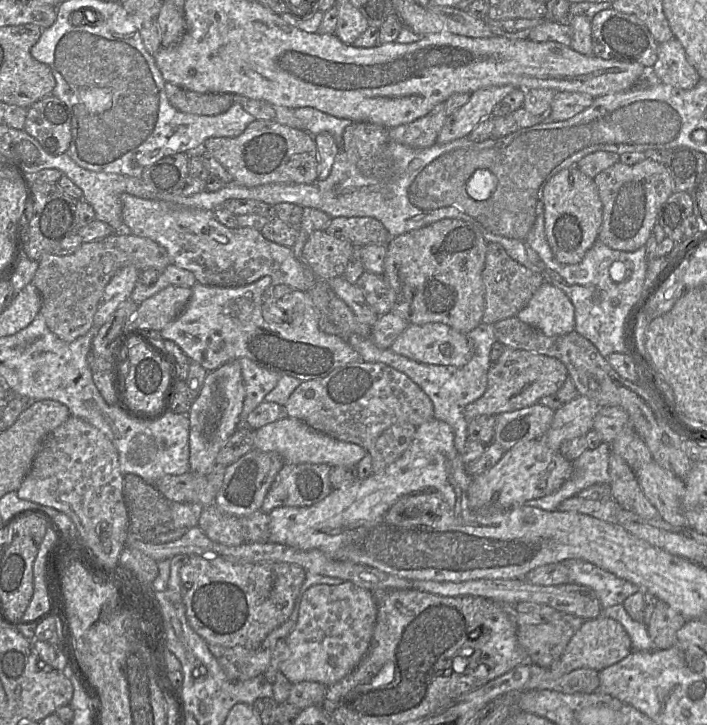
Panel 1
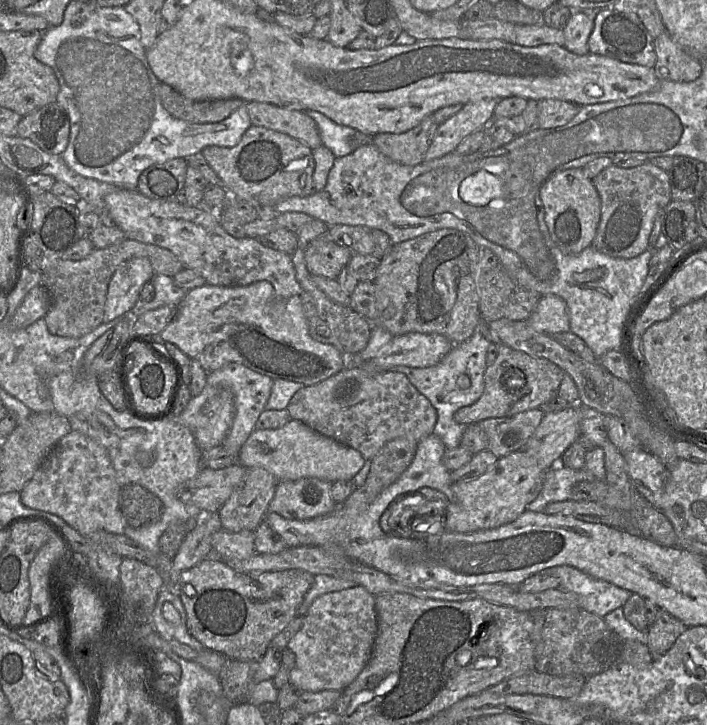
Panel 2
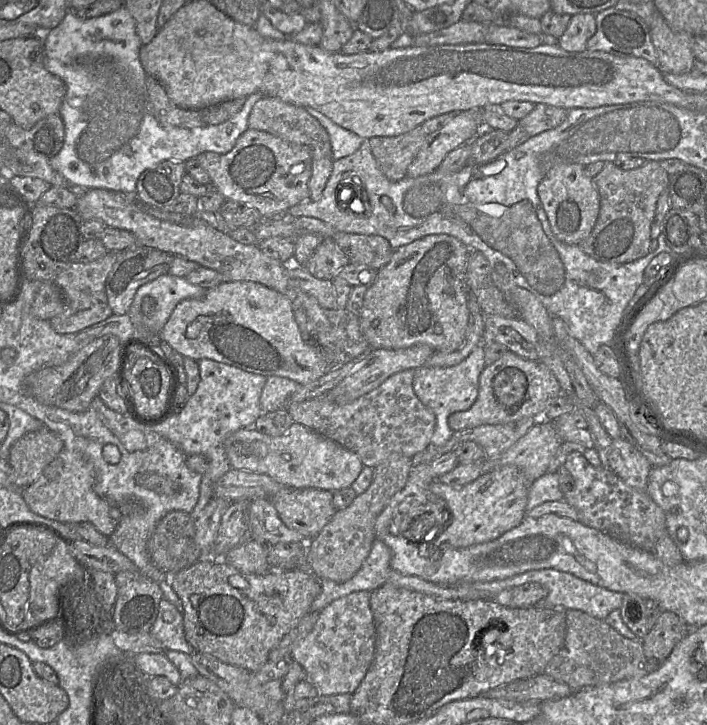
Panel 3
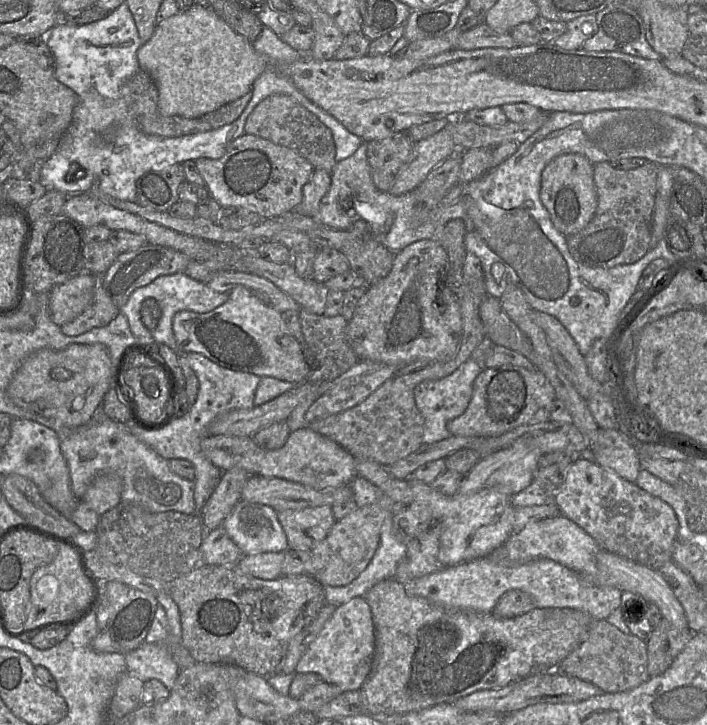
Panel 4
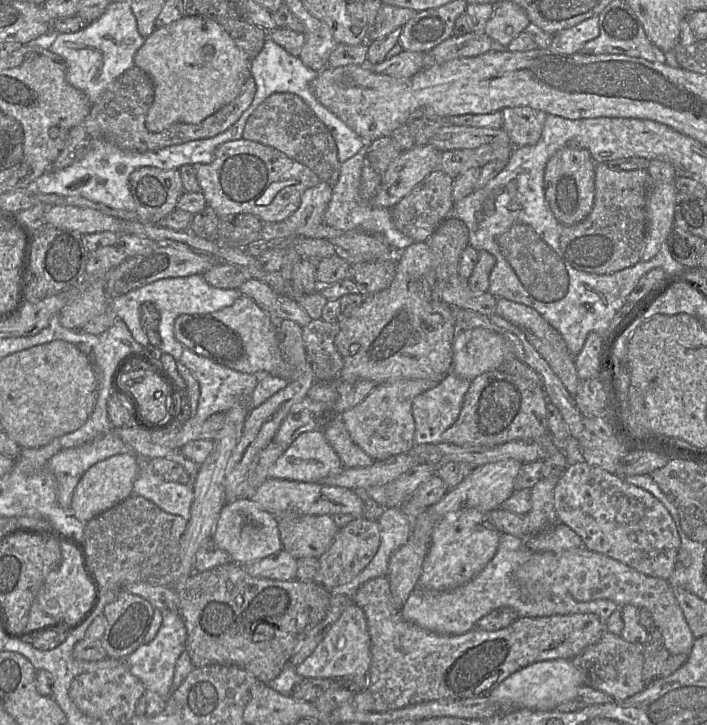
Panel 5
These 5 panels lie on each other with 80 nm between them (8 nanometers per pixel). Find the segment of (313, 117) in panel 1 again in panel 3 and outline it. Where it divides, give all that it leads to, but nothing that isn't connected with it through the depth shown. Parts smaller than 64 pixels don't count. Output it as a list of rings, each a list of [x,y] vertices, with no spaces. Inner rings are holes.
[[[306,107],[305,109],[311,116],[316,118],[319,123],[326,129],[330,137],[332,149],[331,158],[333,160],[338,160],[345,156],[351,155],[356,150],[358,150],[363,143],[363,138],[337,125],[319,111],[311,107]]]

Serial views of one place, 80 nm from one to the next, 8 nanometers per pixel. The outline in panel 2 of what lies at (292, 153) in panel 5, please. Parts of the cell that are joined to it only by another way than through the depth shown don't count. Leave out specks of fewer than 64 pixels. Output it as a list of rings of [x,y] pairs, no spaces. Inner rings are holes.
[[[258,101],[245,103],[251,125],[287,134],[312,150],[322,145],[315,121],[304,111],[285,109]]]

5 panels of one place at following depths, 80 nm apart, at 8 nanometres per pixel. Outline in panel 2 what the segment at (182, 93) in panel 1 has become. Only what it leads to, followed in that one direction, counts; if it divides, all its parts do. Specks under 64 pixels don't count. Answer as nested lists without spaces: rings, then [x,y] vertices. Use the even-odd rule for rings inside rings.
[[[163,82],[159,83],[158,94],[163,107],[173,117],[197,124],[220,122],[245,103],[238,98],[191,100]]]

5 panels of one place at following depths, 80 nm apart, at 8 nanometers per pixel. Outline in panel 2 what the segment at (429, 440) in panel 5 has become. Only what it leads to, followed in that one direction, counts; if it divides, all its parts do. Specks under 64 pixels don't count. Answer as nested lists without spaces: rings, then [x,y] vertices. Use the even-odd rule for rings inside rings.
[[[478,330],[459,344],[454,344],[452,350],[437,364],[413,368],[395,366],[393,371],[405,374],[414,387],[424,395],[437,411],[436,425],[433,434],[439,437],[446,450],[460,447],[460,442],[467,425],[459,424],[454,420],[454,413],[462,407],[475,403],[482,395],[485,387],[484,373],[487,368],[486,354],[491,342]],[[460,375],[467,375],[470,387],[461,389],[457,380]]]

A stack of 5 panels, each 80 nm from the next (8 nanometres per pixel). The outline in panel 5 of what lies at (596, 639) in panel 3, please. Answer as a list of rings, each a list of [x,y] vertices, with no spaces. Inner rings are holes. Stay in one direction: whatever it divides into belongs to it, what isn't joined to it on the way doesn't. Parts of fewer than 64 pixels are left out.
[[[606,630],[596,643],[587,647],[573,660],[585,676],[586,685],[603,691],[615,701],[625,700],[645,688],[642,677],[644,644],[628,642],[620,635]]]

